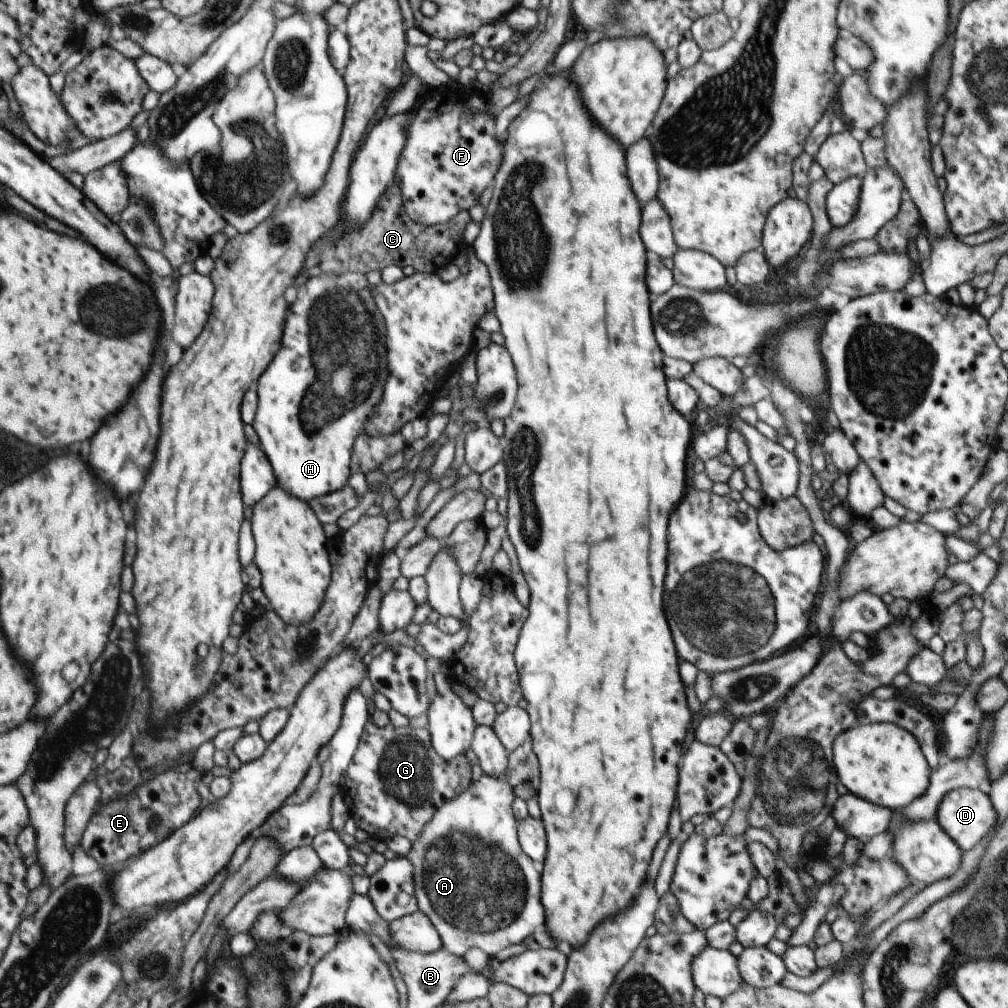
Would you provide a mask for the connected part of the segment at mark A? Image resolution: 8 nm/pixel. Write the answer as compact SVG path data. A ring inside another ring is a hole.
M483 773L478 780L470 781L469 786L461 795L443 803L442 806L434 812L433 818L425 824L421 835L410 844L410 849L406 853L405 858L412 866L414 897L416 898L418 910L425 914L431 921L431 924L437 929L438 935L441 937L442 948L448 953L454 954L456 957L462 958L463 954L471 947L477 947L493 958L494 954L497 954L502 948L511 946L511 944L525 942L525 938L527 938L537 926L539 926L540 931L545 930L543 924L543 922L545 922L545 916L543 916L544 908L541 908L542 904L539 904L539 872L533 868L533 861L529 860L529 857L522 851L522 847L518 843L518 820L514 816L513 811L515 797L514 789L511 788L509 781L503 778L503 775L494 777L487 776Z

